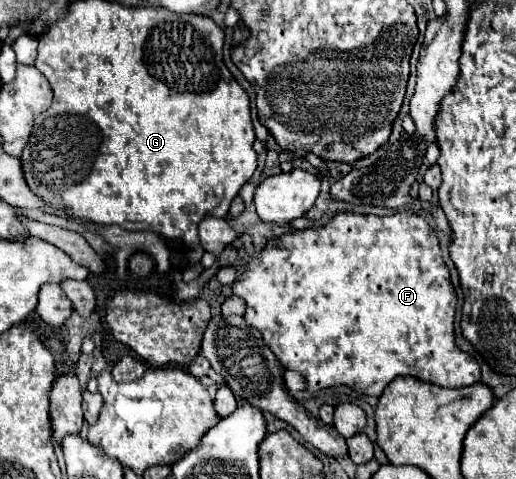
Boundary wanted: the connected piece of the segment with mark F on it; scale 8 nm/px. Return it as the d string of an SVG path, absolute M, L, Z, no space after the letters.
M343 211L337 213L327 225L323 227L311 227L305 231L291 231L281 237L269 239L269 243L253 253L245 265L245 271L237 277L233 283L233 295L241 297L245 301L245 321L247 325L259 329L263 335L263 343L273 351L273 355L279 359L279 363L285 369L293 369L299 375L305 377L307 381L307 391L319 391L323 387L335 387L335 385L347 385L355 389L357 393L365 395L375 395L379 397L383 389L397 377L397 375L411 375L429 383L437 383L441 387L465 387L471 383L477 383L481 379L481 369L479 363L475 361L473 355L461 351L455 341L455 307L457 307L457 295L455 287L451 283L451 273L445 261L441 259L441 245L435 235L435 231L429 229L427 221L415 213L401 211L395 215L387 217L377 217L377 215L361 215L361 213L351 213Z

